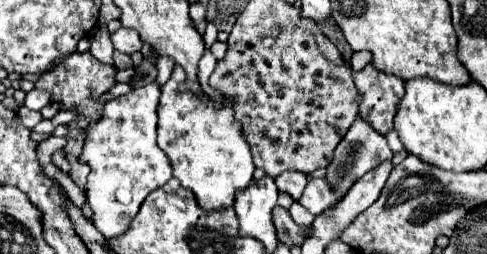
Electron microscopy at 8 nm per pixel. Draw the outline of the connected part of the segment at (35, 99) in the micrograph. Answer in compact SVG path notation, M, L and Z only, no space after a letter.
M31 90L25 98L25 106L31 110L41 110L47 104L49 104L49 94L41 92L41 90Z

